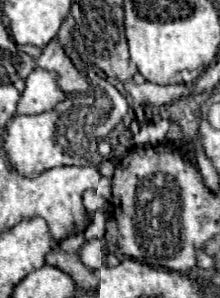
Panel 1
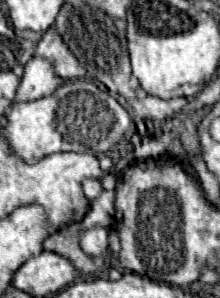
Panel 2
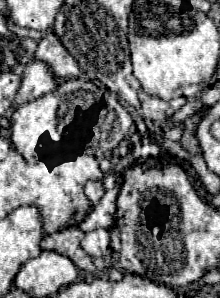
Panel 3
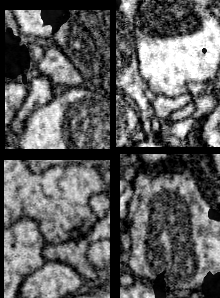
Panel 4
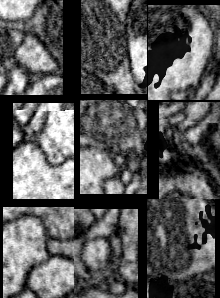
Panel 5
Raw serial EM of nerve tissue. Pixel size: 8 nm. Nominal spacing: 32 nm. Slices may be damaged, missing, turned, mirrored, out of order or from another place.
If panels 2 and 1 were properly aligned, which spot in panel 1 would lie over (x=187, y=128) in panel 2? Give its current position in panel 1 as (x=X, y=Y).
(x=186, y=114)

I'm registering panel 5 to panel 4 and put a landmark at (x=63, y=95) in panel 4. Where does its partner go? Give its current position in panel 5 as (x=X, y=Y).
(x=40, y=83)

